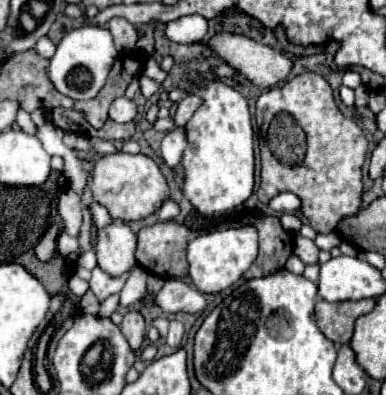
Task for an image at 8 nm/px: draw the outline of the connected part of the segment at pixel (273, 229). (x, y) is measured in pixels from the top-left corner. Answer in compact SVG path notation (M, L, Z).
M248 214L240 221L231 223L226 221L219 224L219 229L228 229L236 226L252 224L259 229L259 255L255 263L245 272L245 280L263 277L269 273L275 273L277 269L285 267L285 261L293 253L293 237L287 233L277 217L267 217L267 215Z

